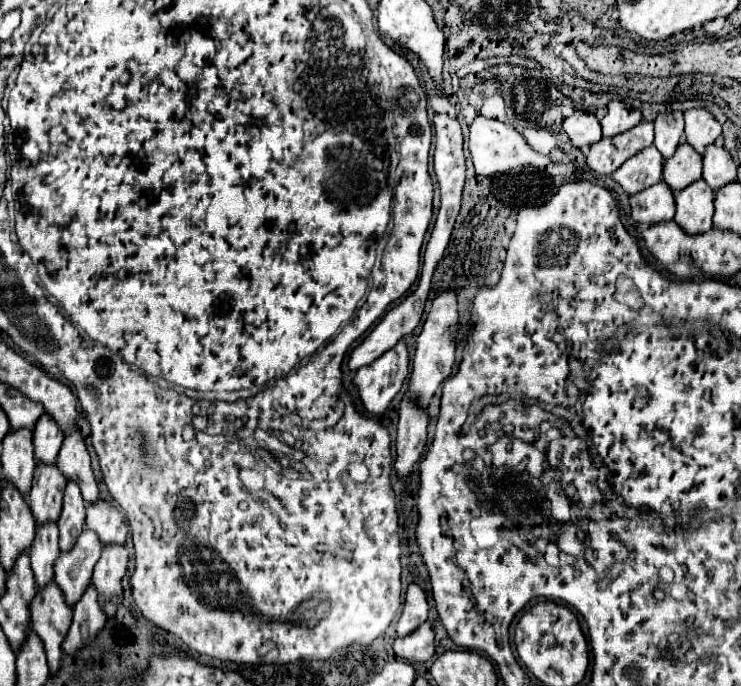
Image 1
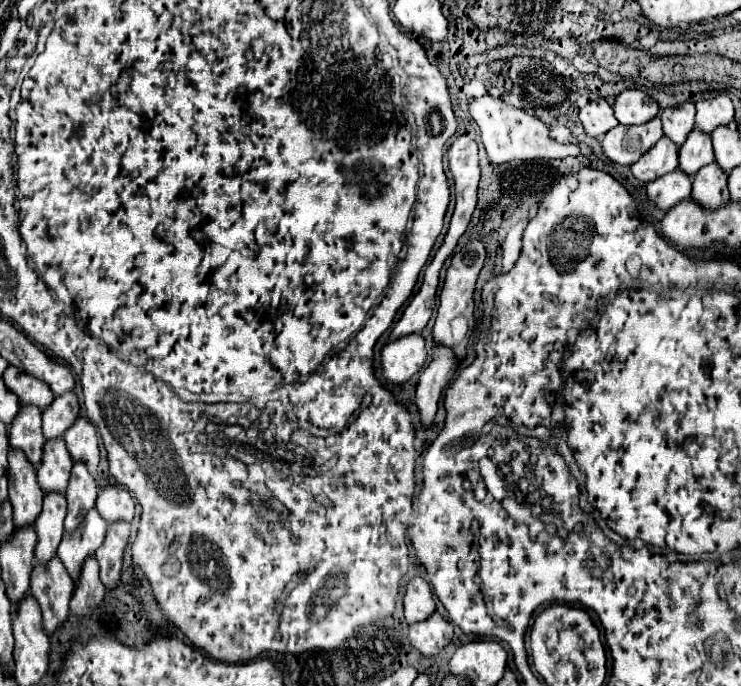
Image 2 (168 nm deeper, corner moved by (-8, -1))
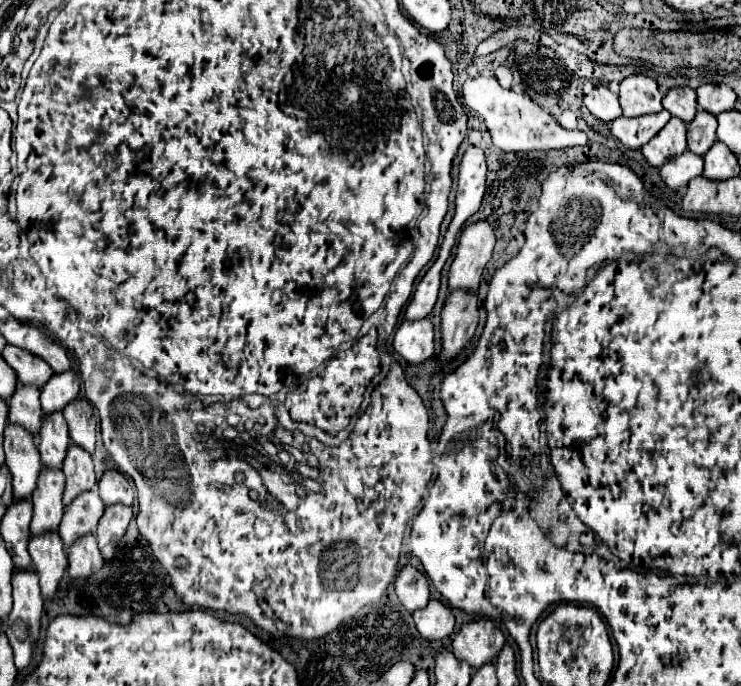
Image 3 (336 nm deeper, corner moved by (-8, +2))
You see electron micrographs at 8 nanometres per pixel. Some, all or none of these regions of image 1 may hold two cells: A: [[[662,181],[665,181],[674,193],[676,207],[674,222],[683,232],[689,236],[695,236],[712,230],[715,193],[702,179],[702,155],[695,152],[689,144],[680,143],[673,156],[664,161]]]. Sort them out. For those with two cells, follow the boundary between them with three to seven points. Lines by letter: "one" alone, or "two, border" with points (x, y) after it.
A: two, border (701, 179), (693, 181), (674, 195)

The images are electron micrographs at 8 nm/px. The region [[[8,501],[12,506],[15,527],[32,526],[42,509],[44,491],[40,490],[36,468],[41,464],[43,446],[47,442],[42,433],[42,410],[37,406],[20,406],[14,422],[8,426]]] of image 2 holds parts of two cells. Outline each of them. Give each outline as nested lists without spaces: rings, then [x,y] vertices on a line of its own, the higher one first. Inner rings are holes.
[[[20,406],[14,422],[8,426],[9,444],[12,449],[19,449],[31,461],[32,466],[41,464],[43,446],[47,442],[42,433],[42,410],[37,406]]]
[[[9,449],[8,501],[16,528],[32,526],[42,509],[44,491],[40,490],[36,468],[19,449]]]

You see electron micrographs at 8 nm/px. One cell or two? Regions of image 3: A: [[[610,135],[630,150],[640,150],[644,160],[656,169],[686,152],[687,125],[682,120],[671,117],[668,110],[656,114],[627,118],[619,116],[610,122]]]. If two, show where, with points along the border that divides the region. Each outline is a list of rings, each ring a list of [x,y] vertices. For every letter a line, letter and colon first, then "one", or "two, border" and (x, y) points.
A: two, border (671, 118), (655, 133), (640, 149)

